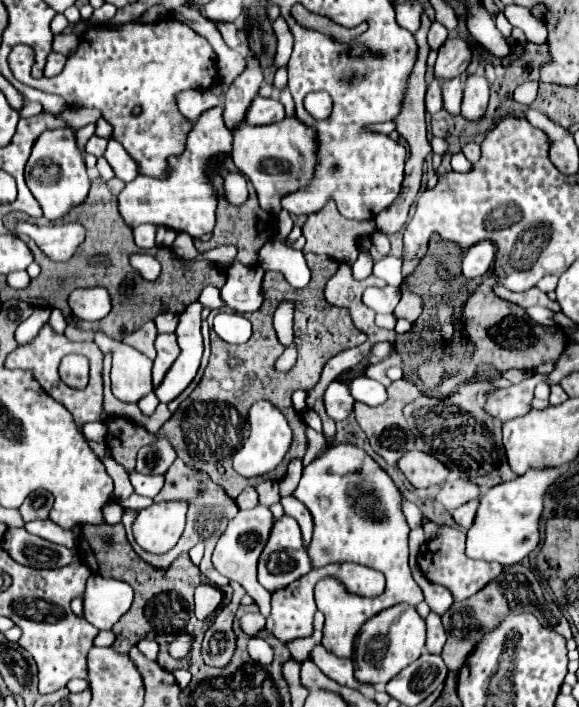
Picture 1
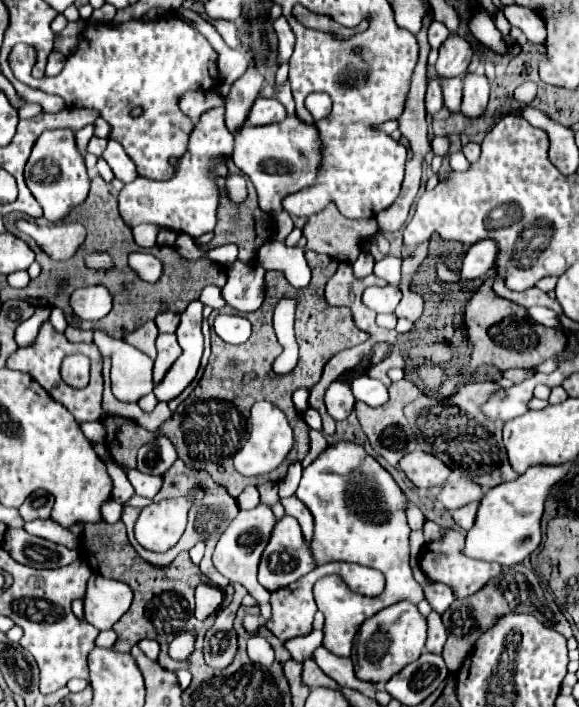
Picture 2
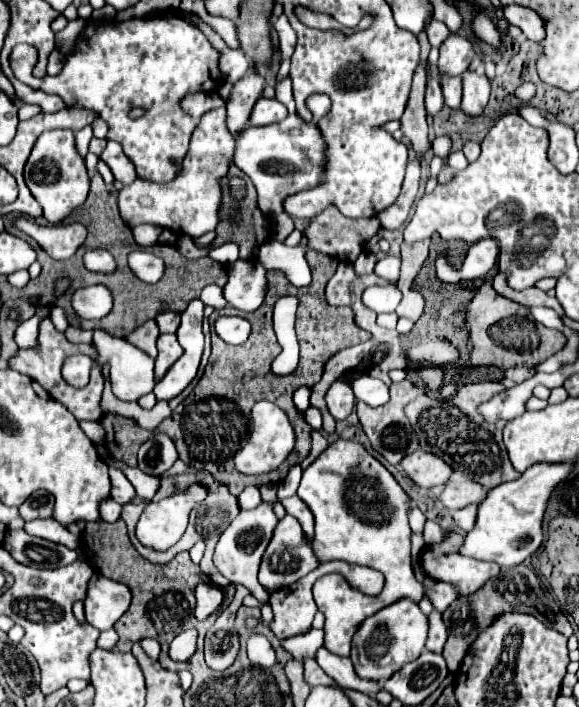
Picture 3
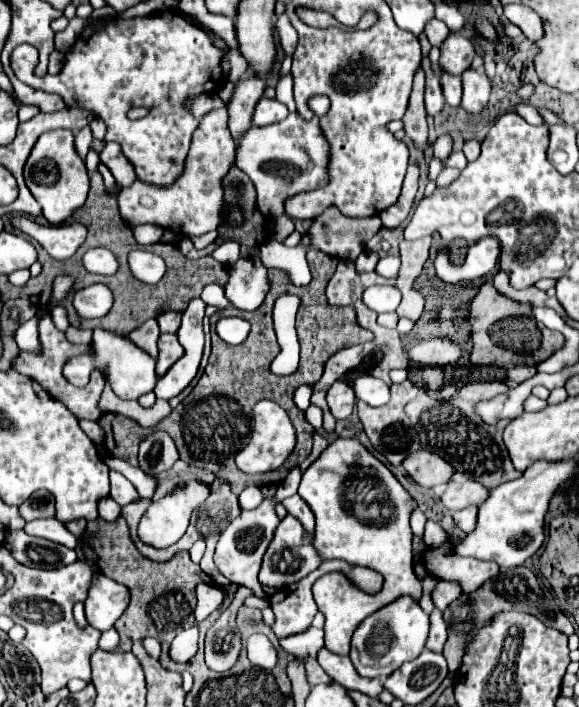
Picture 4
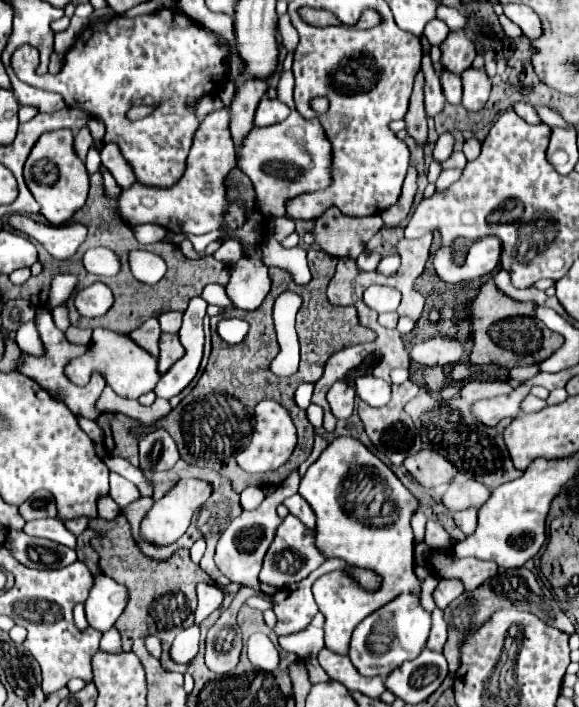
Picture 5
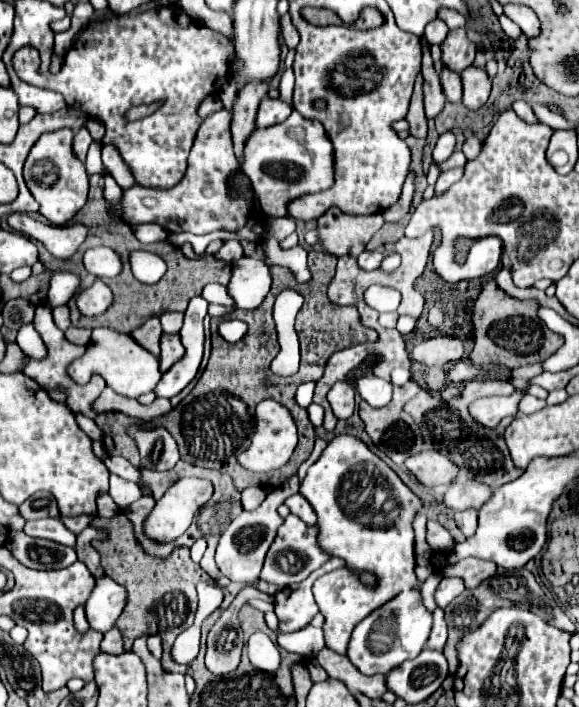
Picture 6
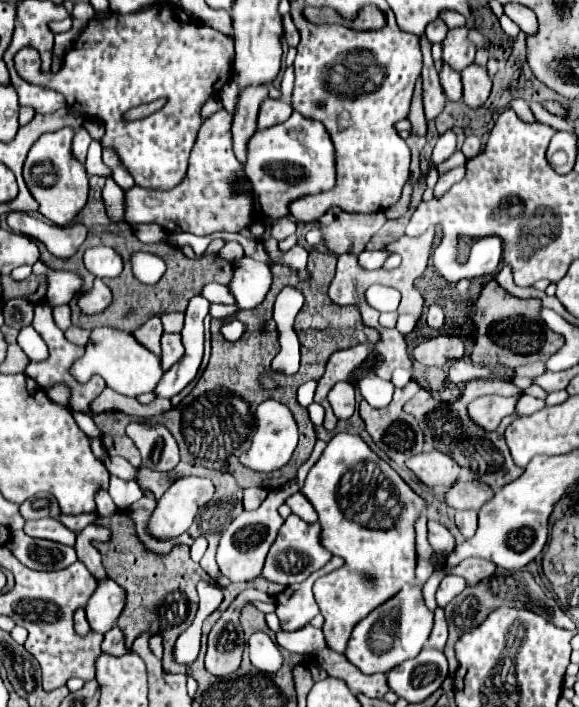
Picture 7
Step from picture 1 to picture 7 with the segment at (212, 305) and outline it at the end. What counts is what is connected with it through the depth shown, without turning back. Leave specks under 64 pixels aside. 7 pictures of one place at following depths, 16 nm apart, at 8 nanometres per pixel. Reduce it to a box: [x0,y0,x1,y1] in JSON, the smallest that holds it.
[202,284,234,304]

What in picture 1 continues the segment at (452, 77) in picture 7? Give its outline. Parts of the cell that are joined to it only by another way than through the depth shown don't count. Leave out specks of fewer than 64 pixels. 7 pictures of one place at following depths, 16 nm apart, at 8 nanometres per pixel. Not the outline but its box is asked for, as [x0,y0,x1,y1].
[442,78,464,116]

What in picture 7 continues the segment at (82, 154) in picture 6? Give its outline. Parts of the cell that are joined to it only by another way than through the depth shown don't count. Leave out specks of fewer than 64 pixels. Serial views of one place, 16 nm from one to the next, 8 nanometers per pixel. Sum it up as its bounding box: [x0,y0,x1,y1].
[72,128,92,162]

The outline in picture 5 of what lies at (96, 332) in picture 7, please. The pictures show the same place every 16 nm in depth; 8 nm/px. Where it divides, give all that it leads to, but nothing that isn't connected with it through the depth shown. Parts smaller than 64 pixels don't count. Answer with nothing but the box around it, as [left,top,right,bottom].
[64,328,160,398]

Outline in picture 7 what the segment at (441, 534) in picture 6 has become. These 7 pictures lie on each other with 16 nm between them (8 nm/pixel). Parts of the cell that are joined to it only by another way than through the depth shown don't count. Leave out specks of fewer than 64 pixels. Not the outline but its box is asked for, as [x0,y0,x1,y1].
[428,520,456,554]

